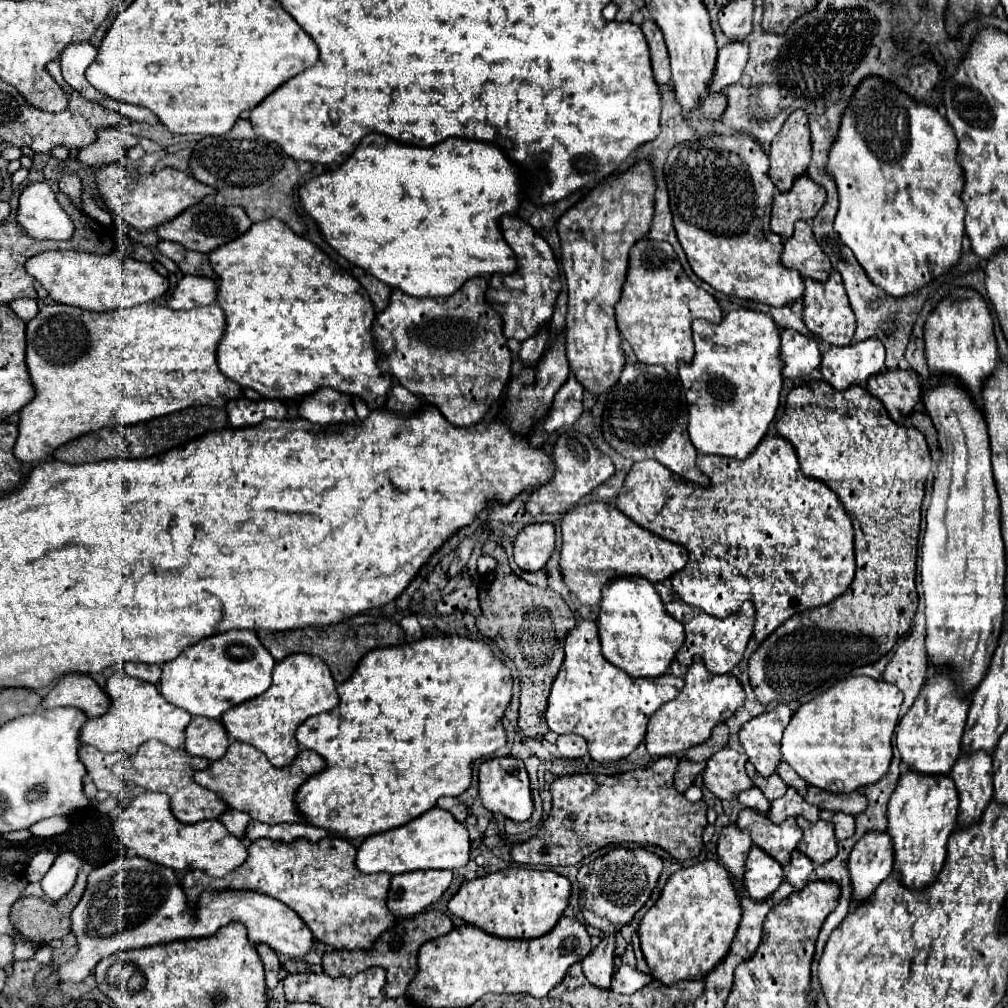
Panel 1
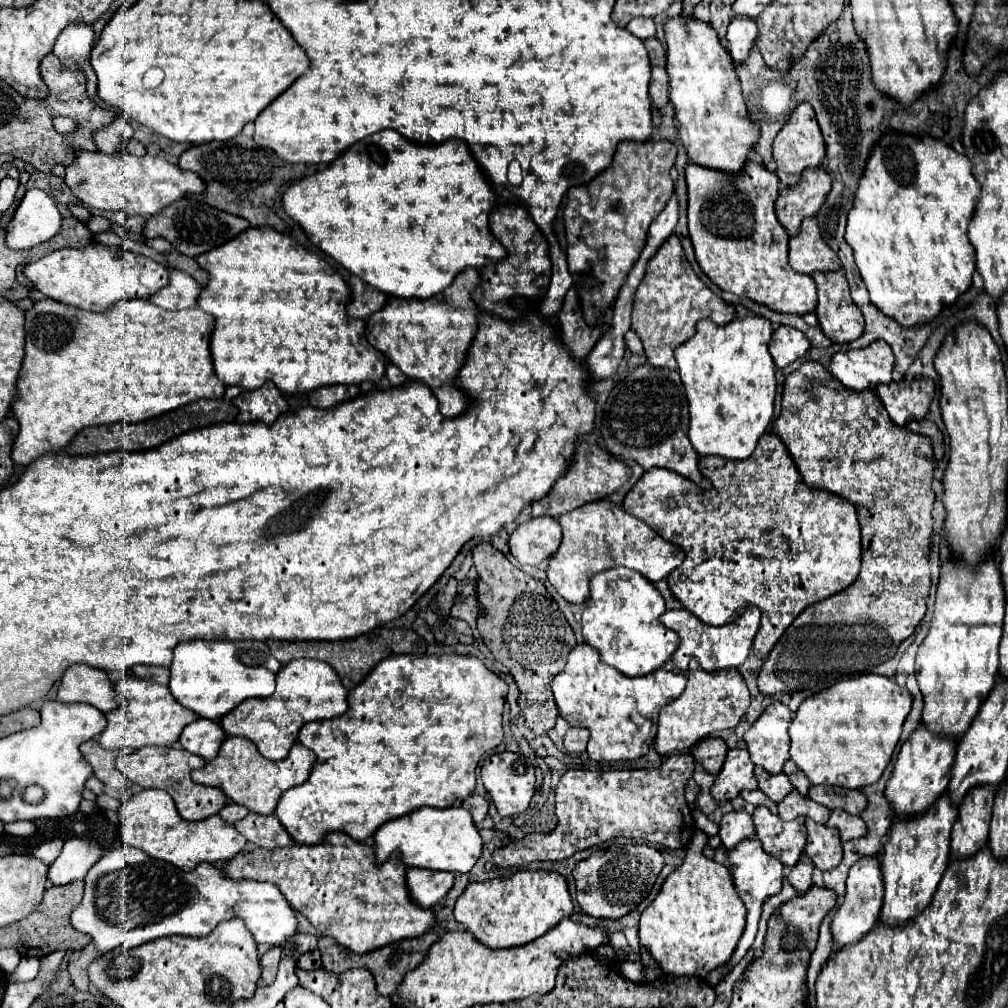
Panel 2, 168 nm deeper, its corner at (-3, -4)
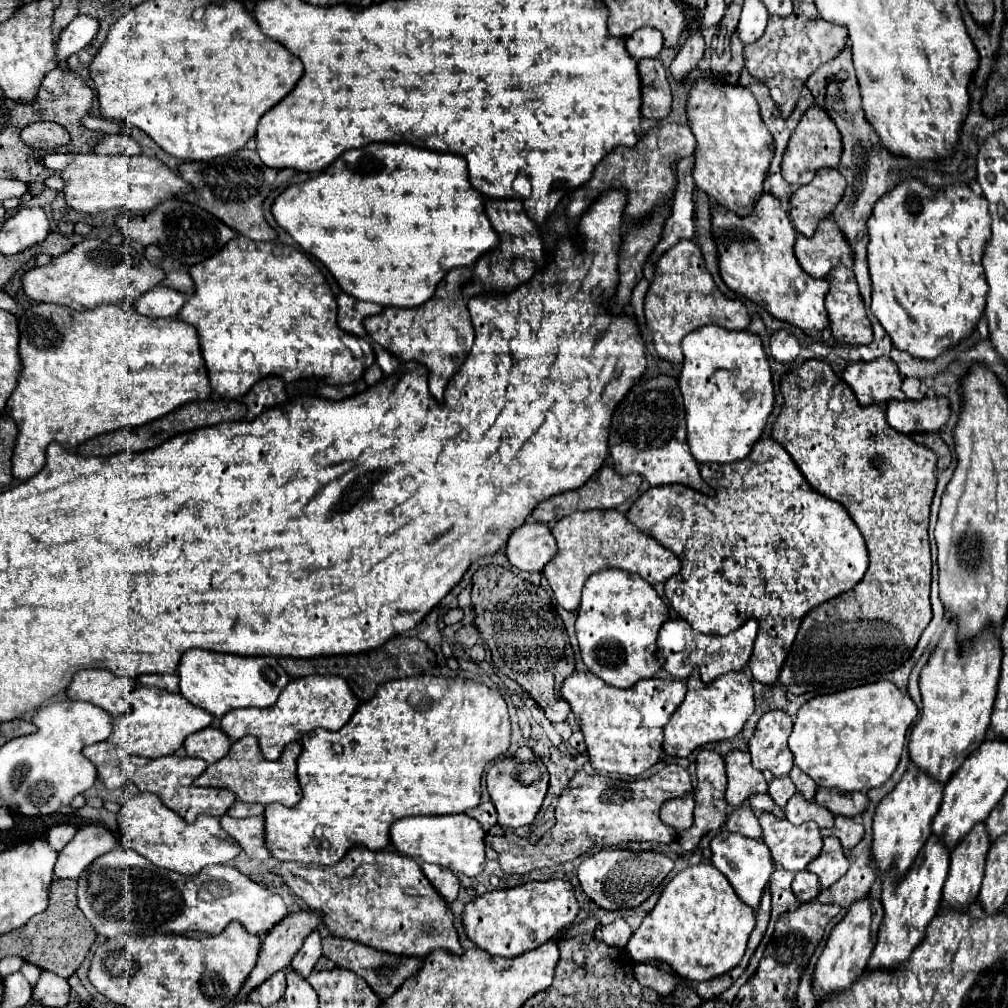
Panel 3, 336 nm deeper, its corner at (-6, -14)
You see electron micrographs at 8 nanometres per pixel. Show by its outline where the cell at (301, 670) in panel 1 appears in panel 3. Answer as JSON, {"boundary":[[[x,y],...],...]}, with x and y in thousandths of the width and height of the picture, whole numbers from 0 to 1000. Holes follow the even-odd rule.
{"boundary":[[[306,670],[306,672],[290,674],[286,682],[278,688],[278,693],[274,695],[274,699],[264,703],[232,703],[224,707],[216,715],[216,719],[230,735],[236,735],[242,729],[252,729],[256,733],[262,753],[276,755],[282,741],[290,735],[298,735],[304,727],[315,721],[321,721],[325,725],[339,723],[349,711],[349,707],[353,705],[353,701],[355,701],[355,693],[349,689],[341,674]]]}

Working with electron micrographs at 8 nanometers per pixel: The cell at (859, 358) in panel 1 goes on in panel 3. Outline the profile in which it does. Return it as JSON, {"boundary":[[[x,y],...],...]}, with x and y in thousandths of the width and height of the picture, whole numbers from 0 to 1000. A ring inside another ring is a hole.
{"boundary":[[[871,354],[861,360],[851,358],[847,362],[841,362],[835,376],[845,384],[853,402],[899,396],[897,390],[893,388],[895,376],[891,364],[881,354]]]}

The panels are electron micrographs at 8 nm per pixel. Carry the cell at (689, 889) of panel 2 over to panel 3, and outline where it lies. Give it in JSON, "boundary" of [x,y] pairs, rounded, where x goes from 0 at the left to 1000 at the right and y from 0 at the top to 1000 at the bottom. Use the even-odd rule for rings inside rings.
{"boundary":[[[696,856],[679,862],[659,880],[651,900],[625,930],[621,943],[631,955],[659,953],[675,971],[696,975],[734,955],[748,918],[748,902],[730,892],[726,878],[710,860]]]}

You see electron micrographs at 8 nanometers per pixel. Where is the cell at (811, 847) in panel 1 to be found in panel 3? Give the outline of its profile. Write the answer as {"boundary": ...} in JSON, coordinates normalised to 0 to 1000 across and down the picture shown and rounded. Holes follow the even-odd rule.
{"boundary":[[[829,830],[817,832],[815,844],[806,856],[802,856],[802,864],[812,868],[813,878],[817,882],[821,882],[825,876],[829,876],[841,864],[841,852]]]}

